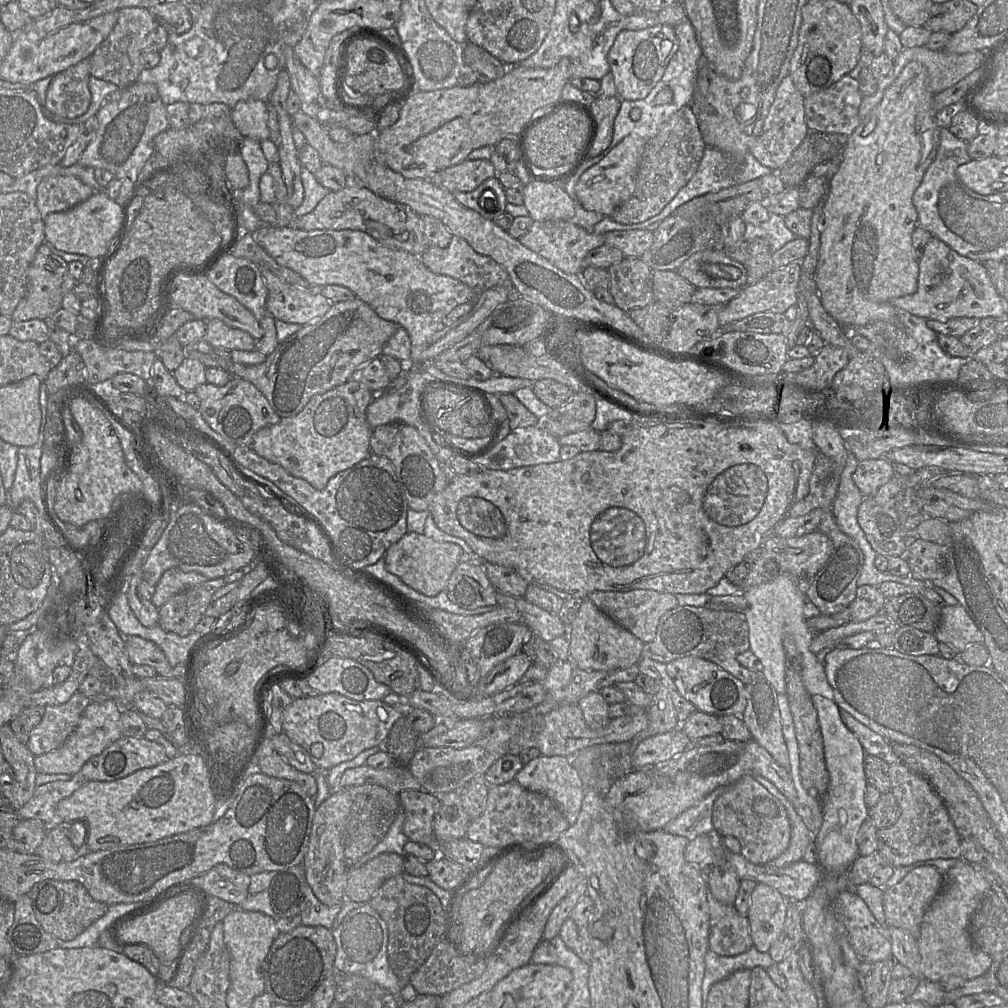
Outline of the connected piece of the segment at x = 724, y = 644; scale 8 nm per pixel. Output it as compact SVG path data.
M678 605L676 608L666 612L662 616L654 640L644 644L642 657L650 658L665 664L685 656L701 657L714 662L746 685L761 676L761 673L749 670L737 661L737 656L749 648L749 627L743 611L715 611L708 607Z

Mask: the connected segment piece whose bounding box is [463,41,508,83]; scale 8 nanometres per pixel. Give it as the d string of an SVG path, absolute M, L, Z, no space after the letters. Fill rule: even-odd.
M467 41L463 60L477 76L479 83L488 83L502 77L507 66L483 48Z

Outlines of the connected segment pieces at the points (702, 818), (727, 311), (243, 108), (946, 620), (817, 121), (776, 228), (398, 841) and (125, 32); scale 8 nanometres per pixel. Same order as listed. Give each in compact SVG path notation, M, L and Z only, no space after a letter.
M729 786L716 788L704 799L667 823L662 830L670 834L684 836L689 841L694 840L700 835L712 832L714 801L728 788Z
M792 262L785 267L773 269L759 282L743 287L740 293L725 304L719 312L720 328L759 312L785 313L790 306L797 303L800 274L801 262Z
M242 100L231 108L231 119L241 135L259 142L269 139L266 103L261 100Z
M960 604L942 608L940 625L934 634L939 642L953 646L960 653L972 644L984 643L982 632Z
M844 75L829 88L804 100L805 122L812 133L837 133L850 136L861 120L859 83Z
M771 213L769 219L761 224L745 224L743 240L751 243L758 237L765 238L768 241L772 253L797 238L786 226L784 217L776 213Z
M402 804L398 806L395 820L383 839L367 854L365 854L353 867L358 868L366 864L368 861L386 852L393 852L401 856L406 855L404 845L408 838L403 833L403 823L405 820L405 811Z
M121 8L117 22L108 37L90 56L90 73L93 77L112 82L119 88L126 88L138 81L145 68L142 55L146 52L159 52L166 46L169 33L154 18L147 8Z

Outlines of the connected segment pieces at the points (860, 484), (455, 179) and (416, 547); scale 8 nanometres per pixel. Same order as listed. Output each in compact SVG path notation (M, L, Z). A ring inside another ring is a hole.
M885 458L859 461L853 481L864 497L873 497L896 473L896 466Z
M466 159L437 171L429 179L450 192L470 192L491 177L497 177L497 172L489 159Z
M407 532L386 551L385 567L414 590L426 596L436 596L445 589L453 571L463 559L464 551L457 544L440 542L416 532Z

